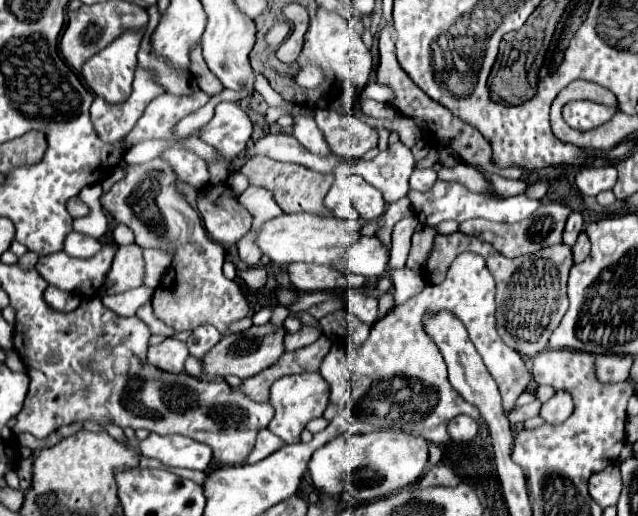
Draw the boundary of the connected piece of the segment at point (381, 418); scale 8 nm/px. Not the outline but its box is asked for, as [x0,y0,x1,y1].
[345,253,531,445]

